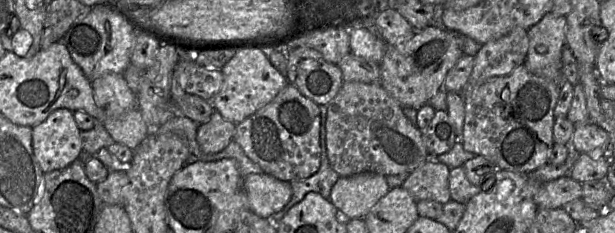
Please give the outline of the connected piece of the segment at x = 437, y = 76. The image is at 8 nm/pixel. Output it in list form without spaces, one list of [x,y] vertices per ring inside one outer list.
[[[427,26],[423,30],[413,30],[413,34],[406,40],[395,45],[386,45],[385,54],[379,64],[381,85],[402,106],[409,106],[418,110],[439,91],[443,90],[443,82],[448,71],[464,55],[463,34],[450,31],[444,27]]]

